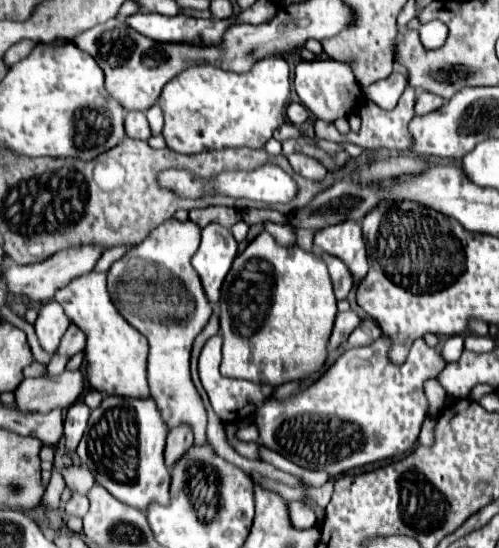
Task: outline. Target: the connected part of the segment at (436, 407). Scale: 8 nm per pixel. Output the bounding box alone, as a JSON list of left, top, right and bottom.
[425,380,447,418]

